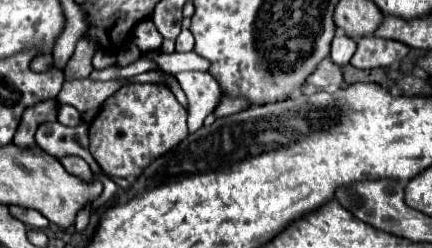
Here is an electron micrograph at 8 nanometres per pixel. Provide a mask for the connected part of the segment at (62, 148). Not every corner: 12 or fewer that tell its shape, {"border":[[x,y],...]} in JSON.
{"border":[[85,123],[39,125],[35,143],[57,159],[83,157],[94,174],[104,174],[91,159]]}

